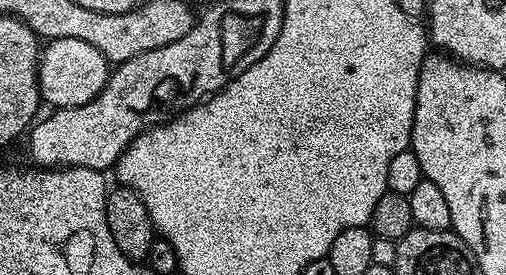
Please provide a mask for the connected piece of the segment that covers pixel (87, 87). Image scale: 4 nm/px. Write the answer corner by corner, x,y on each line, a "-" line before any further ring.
53,38
41,49
40,64
36,67
36,75
40,81
40,97
52,108
74,108
82,104
90,104
94,96
102,92
108,83
110,63
94,48
94,44
86,44
86,40
73,38

